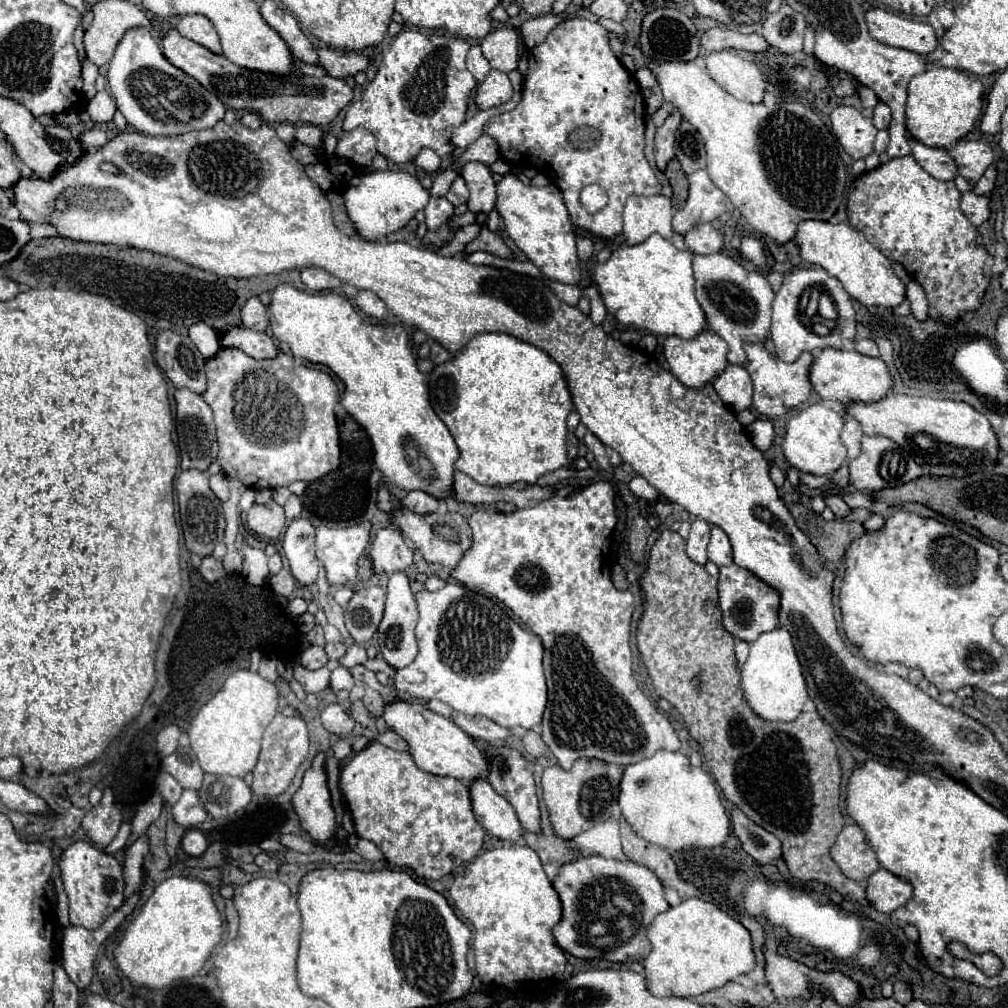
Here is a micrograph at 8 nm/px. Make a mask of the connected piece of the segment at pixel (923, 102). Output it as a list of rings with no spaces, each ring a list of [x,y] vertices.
[[[930,65],[924,73],[916,75],[908,83],[908,103],[906,103],[906,129],[914,139],[930,147],[950,149],[968,131],[972,131],[980,111],[982,111],[984,85],[980,79],[960,71]]]

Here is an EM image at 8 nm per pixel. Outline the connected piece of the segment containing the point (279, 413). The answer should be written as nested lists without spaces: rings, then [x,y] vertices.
[[[224,347],[224,349],[218,351],[216,357],[206,361],[206,377],[208,377],[208,389],[202,397],[214,411],[214,423],[216,423],[216,429],[218,429],[218,445],[220,445],[220,453],[218,453],[216,459],[222,465],[224,475],[242,481],[250,489],[264,489],[264,487],[276,489],[276,487],[282,487],[282,485],[290,485],[292,481],[316,481],[316,479],[324,477],[326,473],[334,471],[340,465],[340,433],[338,433],[338,423],[336,423],[336,413],[334,413],[334,407],[338,403],[338,385],[328,373],[324,373],[320,369],[314,369],[314,367],[296,365],[294,357],[284,355],[284,353],[280,353],[276,359],[256,361],[240,349]]]

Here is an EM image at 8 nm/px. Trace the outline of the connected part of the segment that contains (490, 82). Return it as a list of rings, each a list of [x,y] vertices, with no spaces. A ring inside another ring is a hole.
[[[492,69],[484,83],[478,85],[476,103],[480,109],[490,109],[506,103],[512,97],[512,83],[506,73]]]

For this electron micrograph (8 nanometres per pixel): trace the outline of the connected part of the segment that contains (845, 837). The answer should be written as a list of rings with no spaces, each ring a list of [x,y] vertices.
[[[846,825],[830,853],[840,871],[854,881],[866,881],[874,871],[880,869],[876,853],[866,843],[866,835],[858,825]]]

